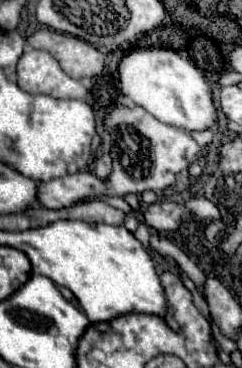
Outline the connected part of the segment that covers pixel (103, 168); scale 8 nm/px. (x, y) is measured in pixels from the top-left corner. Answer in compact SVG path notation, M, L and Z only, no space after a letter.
M103 155L103 157L97 159L97 163L95 163L95 175L101 181L109 179L109 175L111 175L111 157L109 155Z

